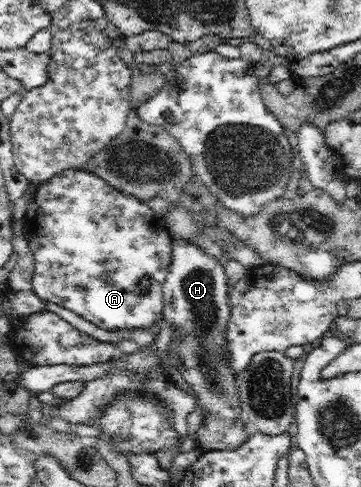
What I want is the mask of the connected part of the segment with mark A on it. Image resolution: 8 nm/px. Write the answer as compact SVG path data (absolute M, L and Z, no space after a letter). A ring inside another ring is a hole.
M68 168L36 187L24 217L23 233L35 259L33 292L56 302L102 329L150 327L163 318L163 283L170 261L172 241L164 218L158 218L146 202L114 189L97 175Z

